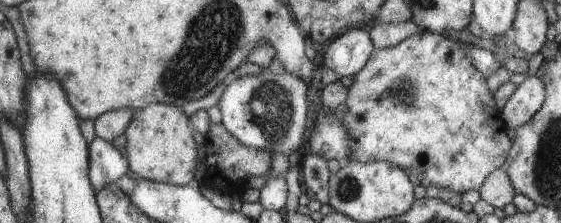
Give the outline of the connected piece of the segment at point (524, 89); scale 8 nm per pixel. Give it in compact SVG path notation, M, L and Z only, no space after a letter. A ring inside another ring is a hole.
M525 76L500 110L500 117L507 122L508 127L518 127L538 111L544 96L543 83L536 76Z

